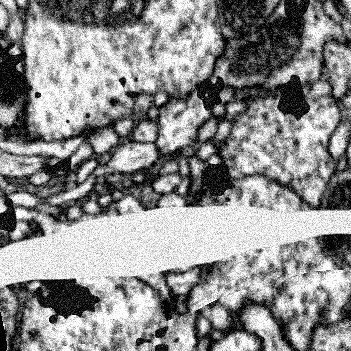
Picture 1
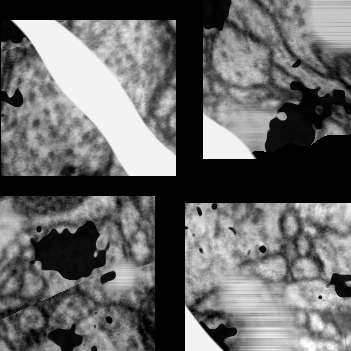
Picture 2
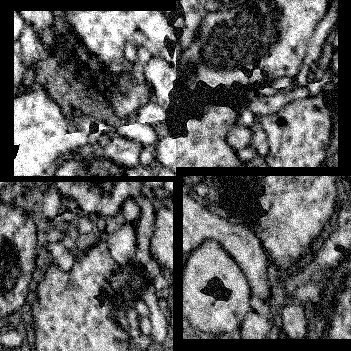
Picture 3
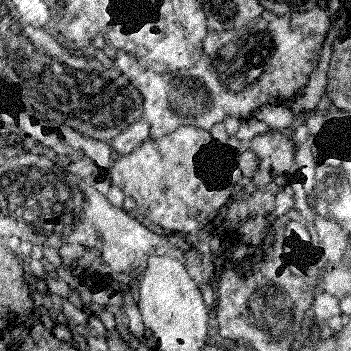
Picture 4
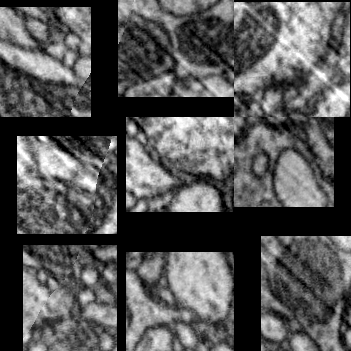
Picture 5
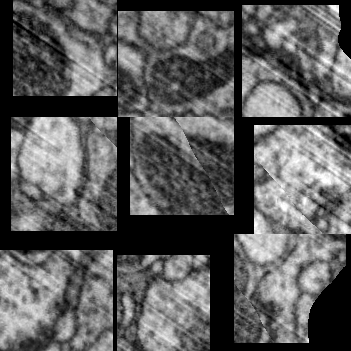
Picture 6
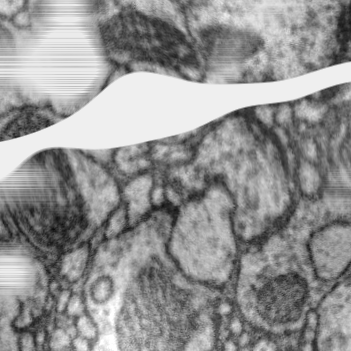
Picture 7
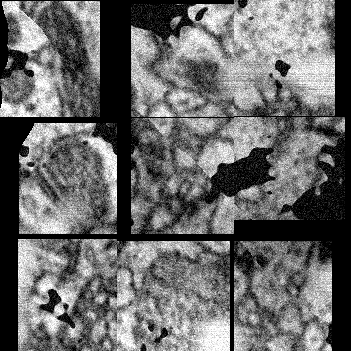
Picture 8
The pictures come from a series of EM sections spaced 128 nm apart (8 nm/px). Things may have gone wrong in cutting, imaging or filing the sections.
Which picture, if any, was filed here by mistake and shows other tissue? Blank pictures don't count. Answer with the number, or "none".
none

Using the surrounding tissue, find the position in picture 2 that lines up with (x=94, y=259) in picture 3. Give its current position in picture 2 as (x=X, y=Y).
(x=107, y=34)

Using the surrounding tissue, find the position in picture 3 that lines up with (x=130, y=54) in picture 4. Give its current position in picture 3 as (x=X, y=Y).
(x=157, y=47)

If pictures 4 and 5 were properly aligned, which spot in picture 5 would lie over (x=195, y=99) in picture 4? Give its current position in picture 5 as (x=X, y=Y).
(x=210, y=43)

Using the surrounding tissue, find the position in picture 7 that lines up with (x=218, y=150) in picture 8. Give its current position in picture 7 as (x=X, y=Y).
(x=209, y=188)

